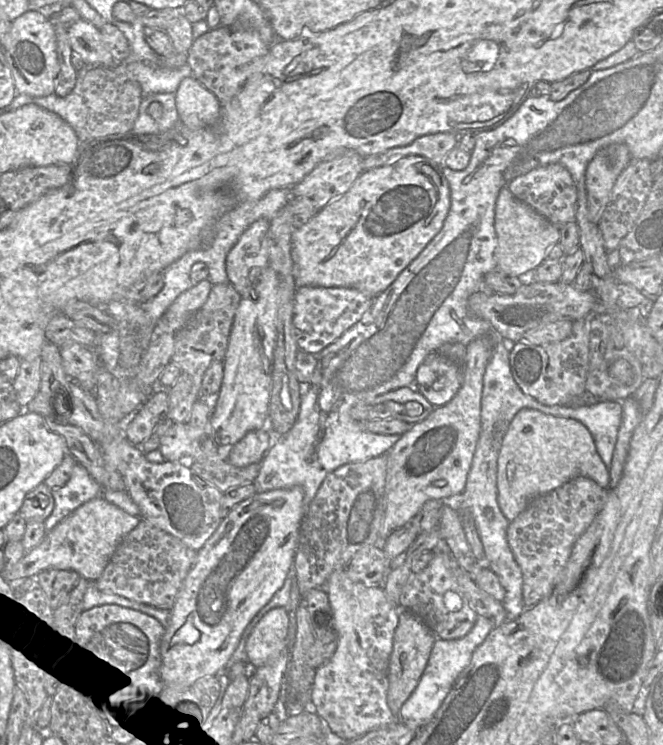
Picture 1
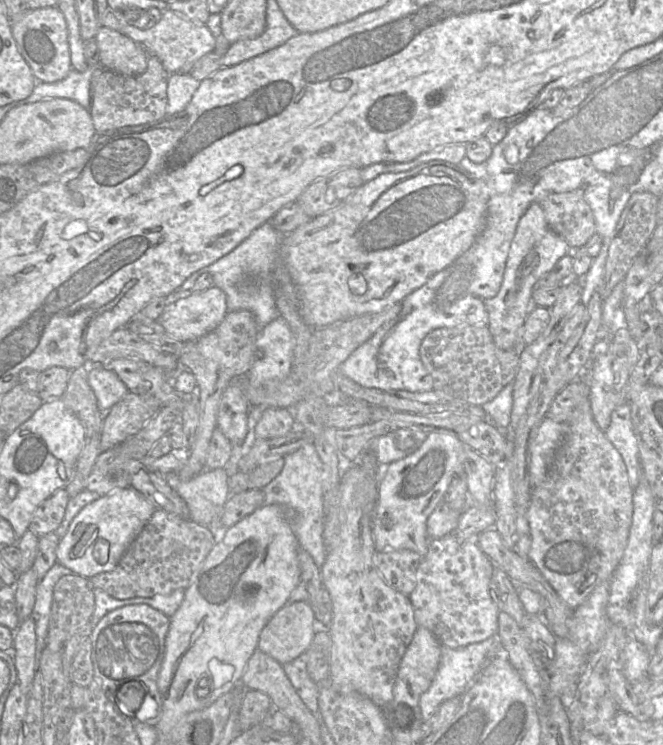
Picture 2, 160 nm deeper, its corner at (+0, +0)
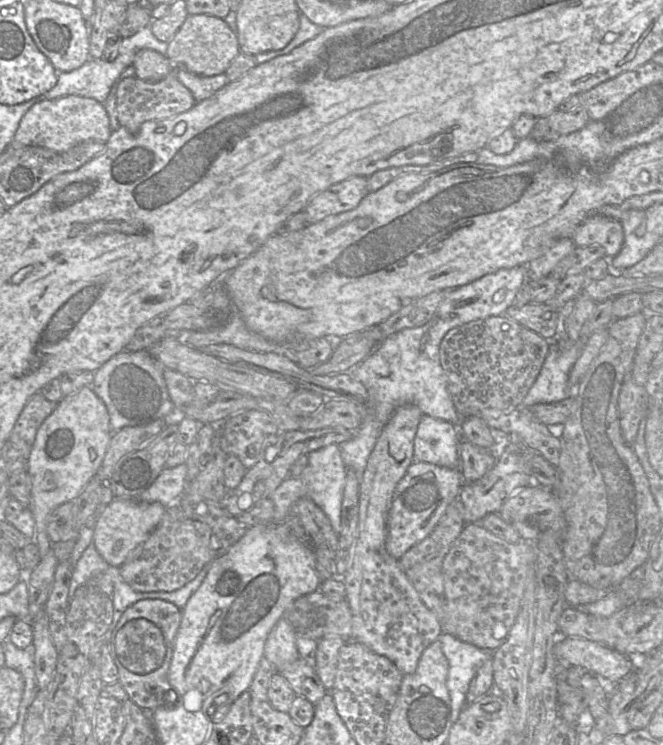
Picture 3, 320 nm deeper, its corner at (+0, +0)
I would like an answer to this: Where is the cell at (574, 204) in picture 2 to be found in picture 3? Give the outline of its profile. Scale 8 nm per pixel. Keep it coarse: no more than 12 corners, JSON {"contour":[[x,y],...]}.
{"contour":[[592,215],[575,229],[576,247],[602,247],[610,259],[622,248],[617,220]]}

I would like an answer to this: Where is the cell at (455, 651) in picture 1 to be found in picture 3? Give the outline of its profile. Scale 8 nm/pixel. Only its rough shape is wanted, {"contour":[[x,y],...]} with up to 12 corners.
{"contour":[[447,633],[438,639],[449,663],[446,686],[456,721],[470,682],[492,658]]}

